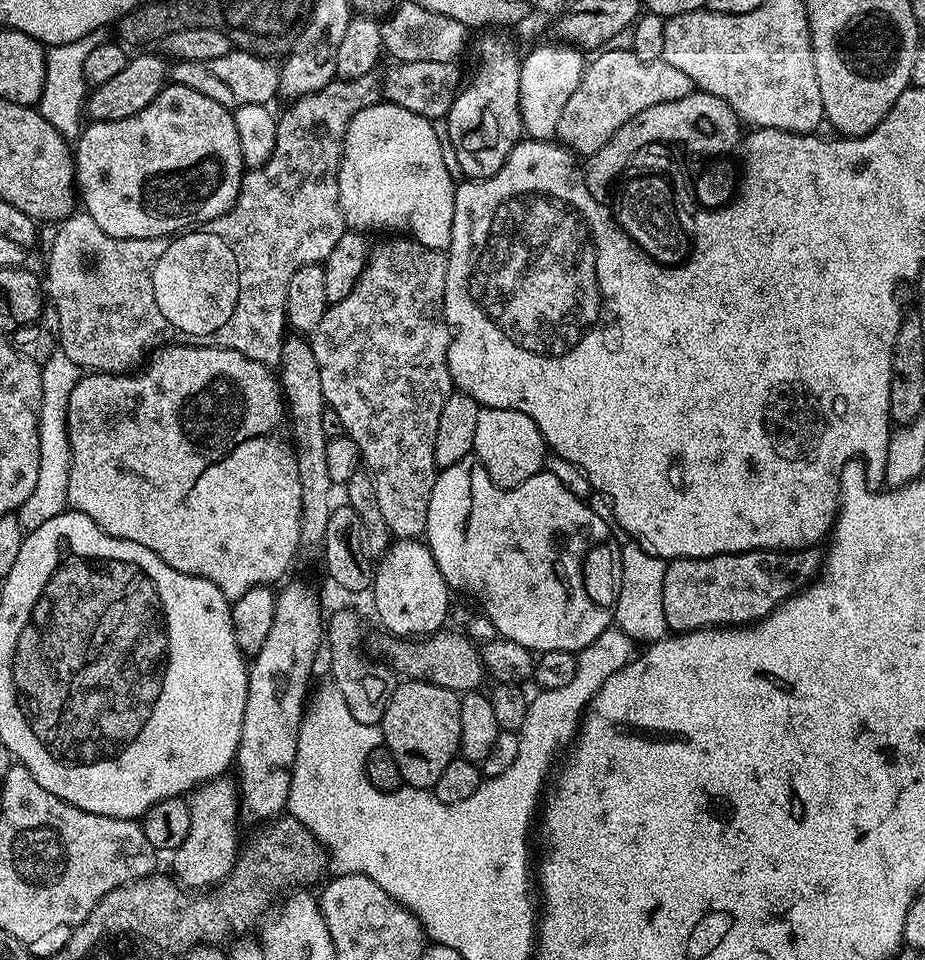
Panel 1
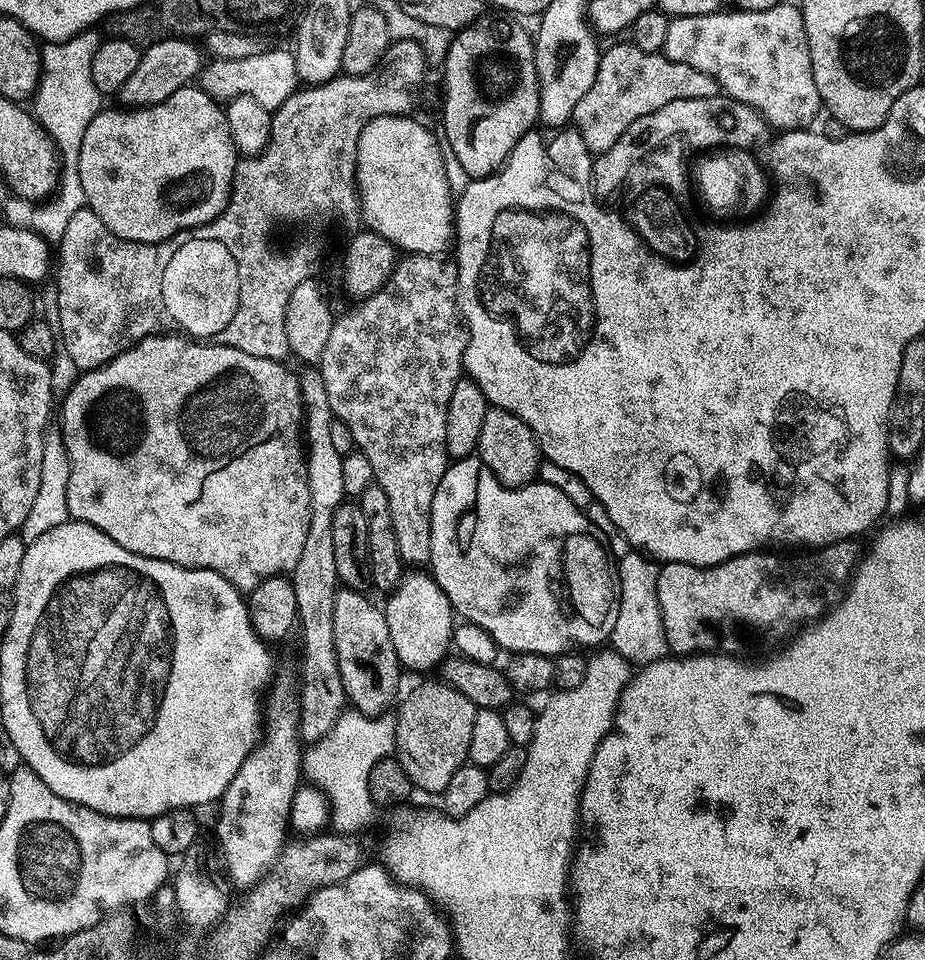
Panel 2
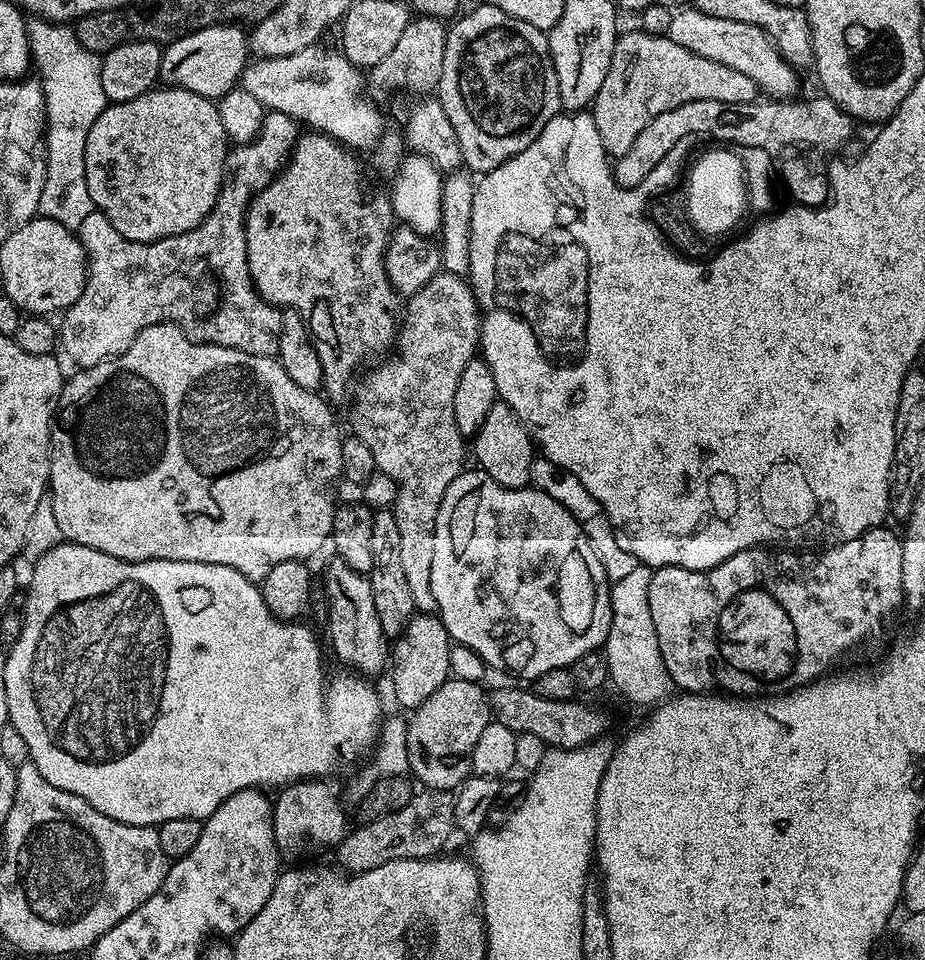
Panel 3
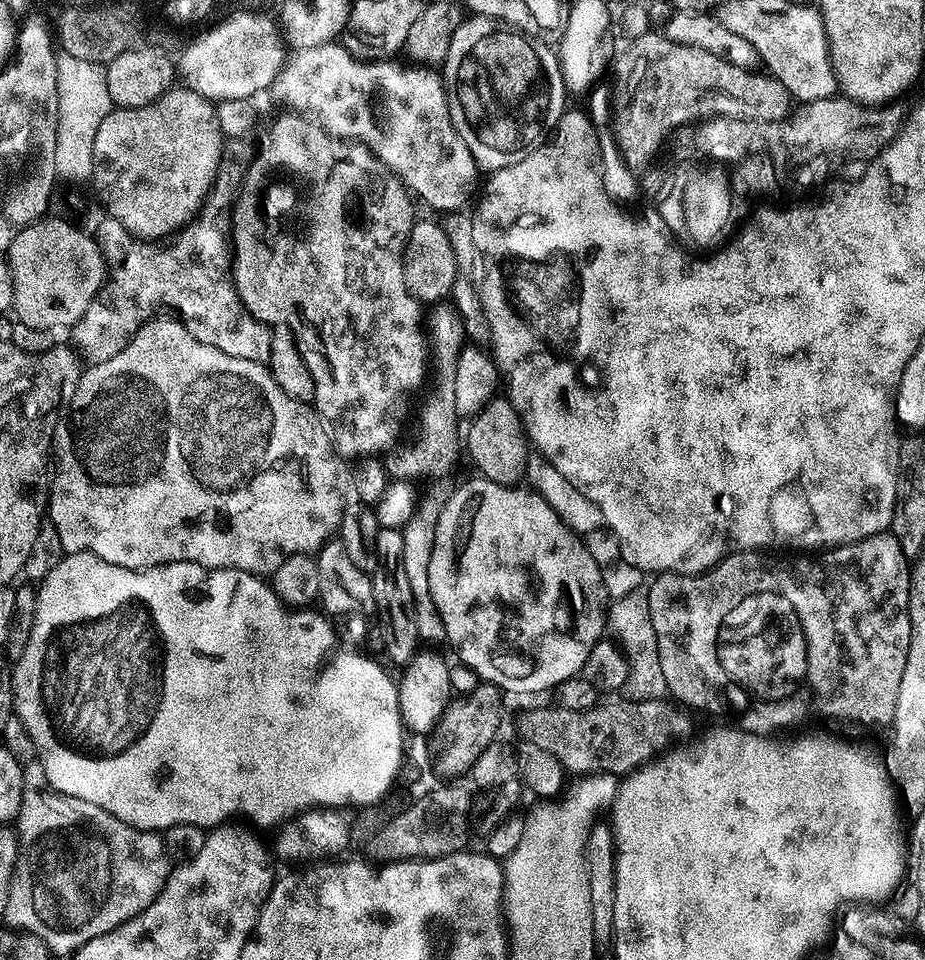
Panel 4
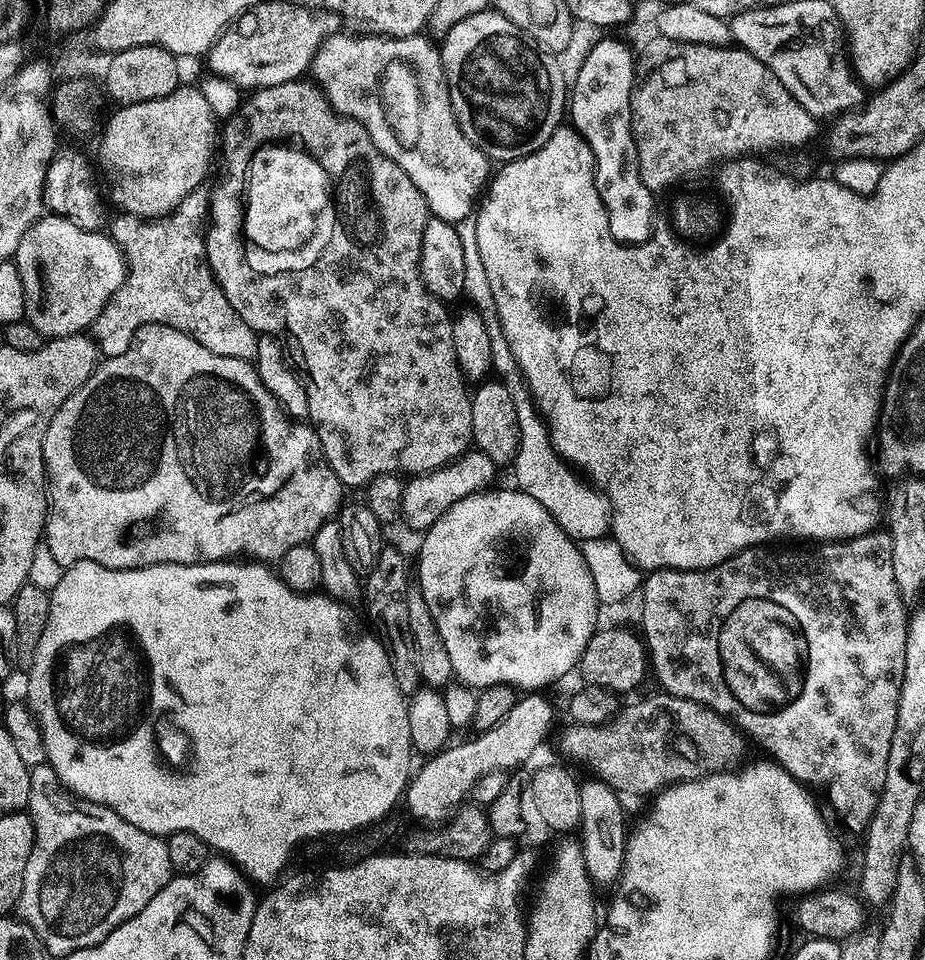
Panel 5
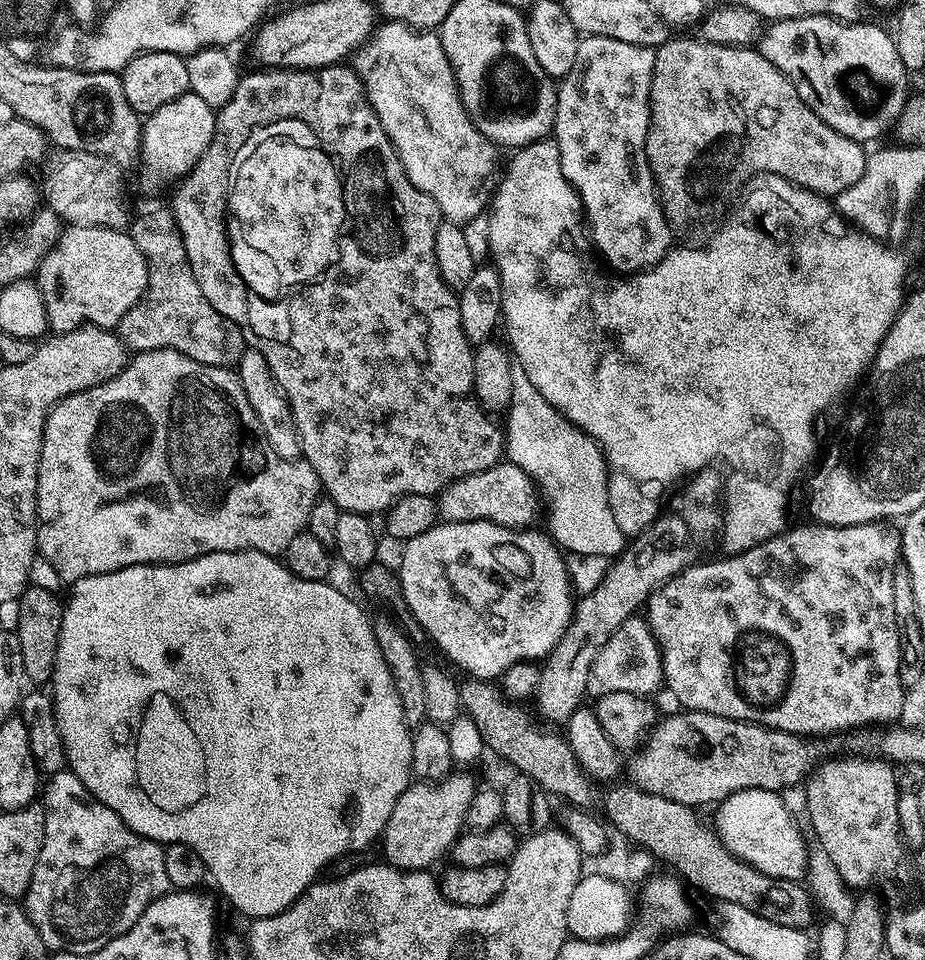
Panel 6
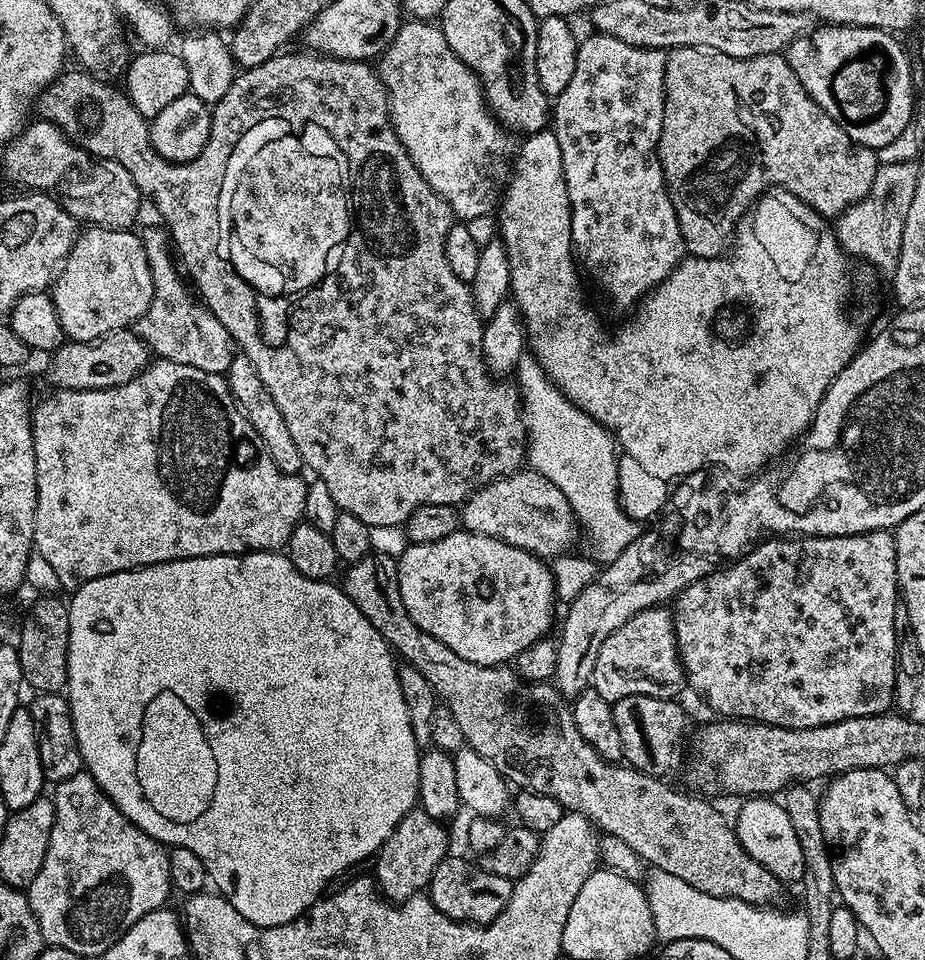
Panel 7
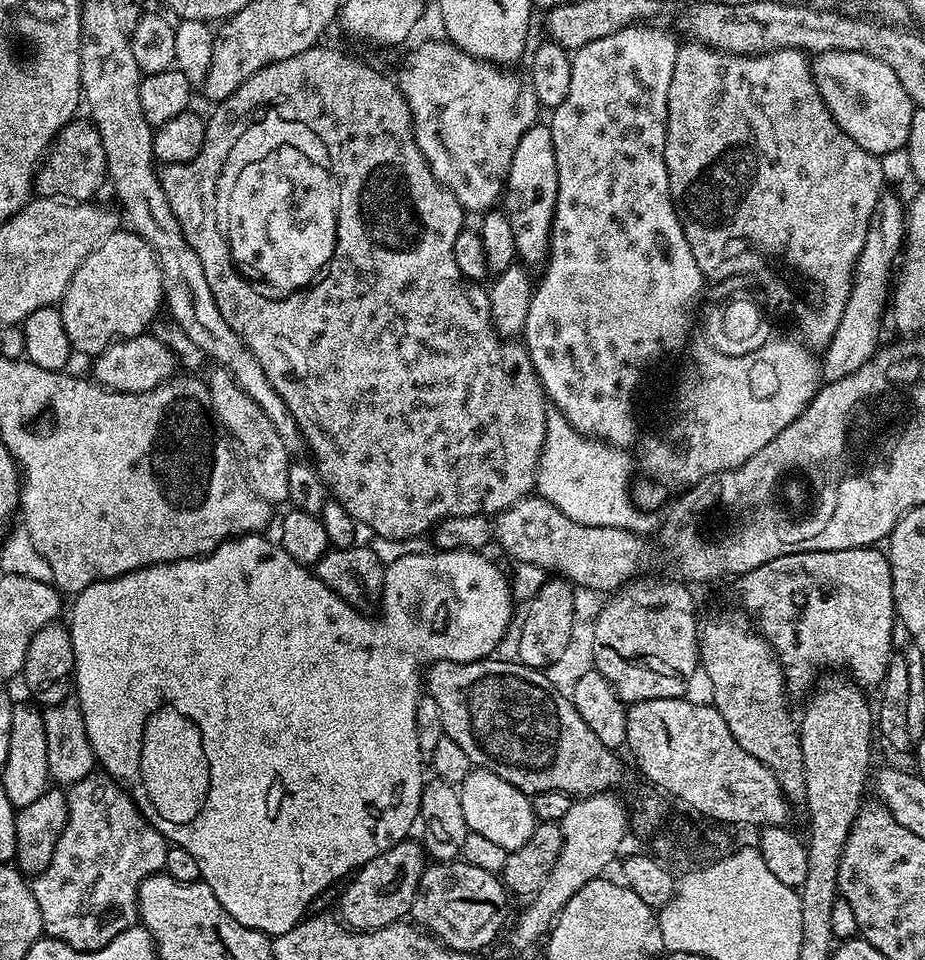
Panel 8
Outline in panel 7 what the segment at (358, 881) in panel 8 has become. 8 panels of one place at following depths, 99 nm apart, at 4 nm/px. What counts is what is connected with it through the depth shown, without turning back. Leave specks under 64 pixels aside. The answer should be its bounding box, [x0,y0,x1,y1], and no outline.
[374,810,450,902]

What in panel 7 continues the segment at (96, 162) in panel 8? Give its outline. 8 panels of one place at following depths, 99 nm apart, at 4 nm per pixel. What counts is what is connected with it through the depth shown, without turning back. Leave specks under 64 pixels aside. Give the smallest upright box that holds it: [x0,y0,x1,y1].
[2,118,86,192]

